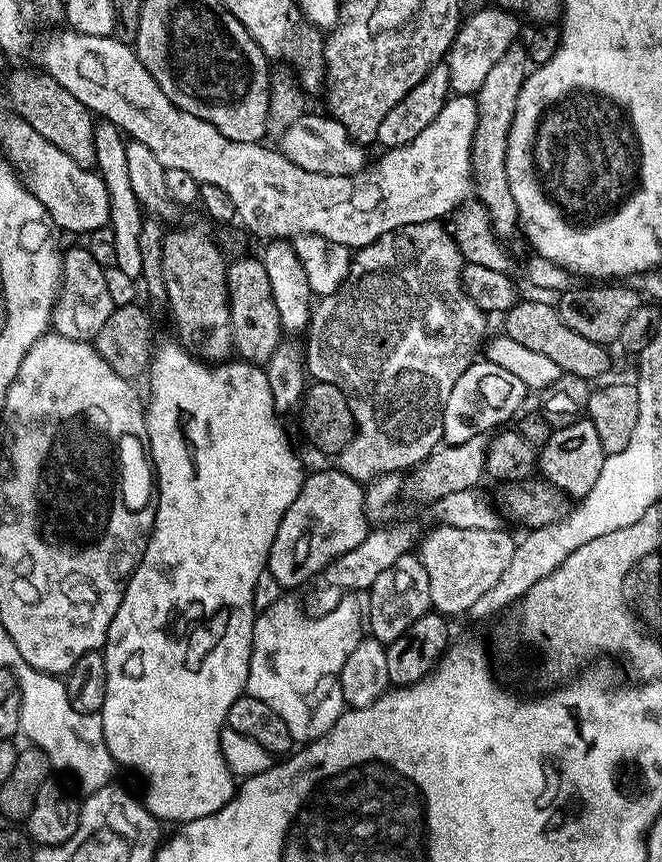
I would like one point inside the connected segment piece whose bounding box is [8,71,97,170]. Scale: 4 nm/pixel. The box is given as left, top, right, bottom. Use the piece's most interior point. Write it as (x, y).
(51, 110)

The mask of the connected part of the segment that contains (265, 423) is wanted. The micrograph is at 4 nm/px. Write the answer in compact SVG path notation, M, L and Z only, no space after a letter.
M172 340L158 345L157 348L155 345L146 373L149 396L144 413L148 427L146 447L154 469L156 517L152 523L152 535L148 537L144 556L140 559L139 566L128 577L128 585L124 588L118 614L114 614L114 622L110 622L110 630L106 634L106 642L102 649L106 662L106 702L99 715L102 730L106 734L106 746L113 761L119 767L121 764L122 767L137 772L144 779L142 799L146 810L161 822L173 820L176 826L183 826L190 820L206 818L206 814L222 810L222 806L226 806L226 802L230 802L236 795L238 780L226 766L226 760L222 758L220 731L227 725L230 706L234 706L236 699L246 692L254 626L258 615L256 587L260 584L260 575L263 577L268 567L268 555L270 546L274 546L274 534L278 534L278 526L286 510L290 510L290 502L294 502L294 498L298 498L298 490L302 490L306 469L299 454L292 449L292 444L288 441L287 430L280 425L282 420L276 413L274 398L263 367L249 364L248 361L239 358L221 363L208 363L187 352L183 344Z

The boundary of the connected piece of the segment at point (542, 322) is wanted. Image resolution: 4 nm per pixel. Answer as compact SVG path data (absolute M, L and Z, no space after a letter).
M521 299L509 312L503 313L502 320L503 335L514 338L514 342L522 342L522 346L535 350L545 358L550 358L560 367L561 373L596 382L595 380L612 364L611 358L608 357L609 349L598 342L590 342L590 338L582 338L582 334L575 330L570 330L570 326L562 322L551 303Z

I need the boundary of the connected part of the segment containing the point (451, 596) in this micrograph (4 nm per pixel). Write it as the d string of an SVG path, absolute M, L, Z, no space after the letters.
M445 524L433 527L433 532L425 531L418 544L418 555L422 566L426 566L426 578L430 578L430 598L432 608L445 617L453 618L459 612L471 613L474 602L490 590L506 574L506 566L510 566L510 558L514 558L517 541L507 530L458 530Z

